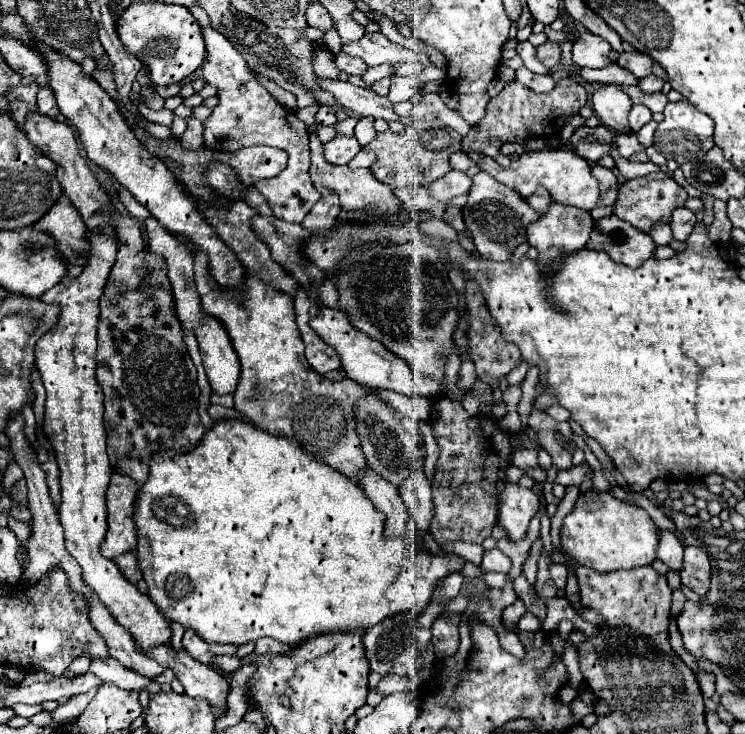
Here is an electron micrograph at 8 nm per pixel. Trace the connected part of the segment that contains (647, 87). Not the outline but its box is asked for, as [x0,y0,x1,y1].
[638,76,662,94]

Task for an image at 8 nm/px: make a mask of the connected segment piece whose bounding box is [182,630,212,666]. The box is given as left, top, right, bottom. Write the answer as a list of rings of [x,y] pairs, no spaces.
[[[186,630],[186,632],[184,632],[184,638],[182,638],[182,644],[184,644],[184,650],[186,650],[192,658],[200,660],[200,662],[206,664],[206,666],[212,666],[212,652],[208,650],[208,644],[206,644],[196,632]]]

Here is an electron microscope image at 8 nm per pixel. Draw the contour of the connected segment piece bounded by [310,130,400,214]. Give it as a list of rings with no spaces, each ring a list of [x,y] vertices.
[[[316,130],[310,134],[310,150],[312,150],[312,166],[310,166],[310,178],[312,184],[316,186],[316,190],[320,194],[328,194],[328,192],[338,192],[340,196],[340,204],[346,210],[376,210],[380,214],[384,212],[392,212],[396,214],[400,210],[400,200],[394,196],[392,188],[388,188],[388,184],[376,180],[376,176],[372,176],[372,172],[352,172],[348,166],[334,166],[328,164],[324,160],[324,144],[320,142]]]

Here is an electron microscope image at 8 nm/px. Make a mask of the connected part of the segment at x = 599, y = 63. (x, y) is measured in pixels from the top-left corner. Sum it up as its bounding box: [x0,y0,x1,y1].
[572,32,612,68]

